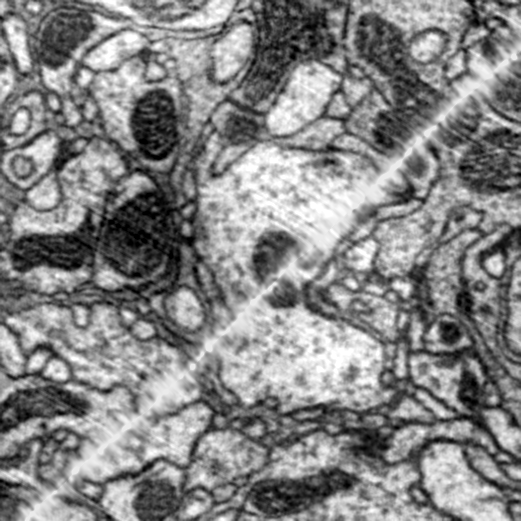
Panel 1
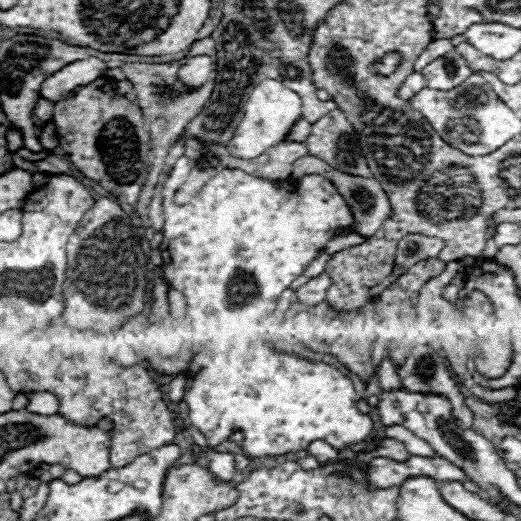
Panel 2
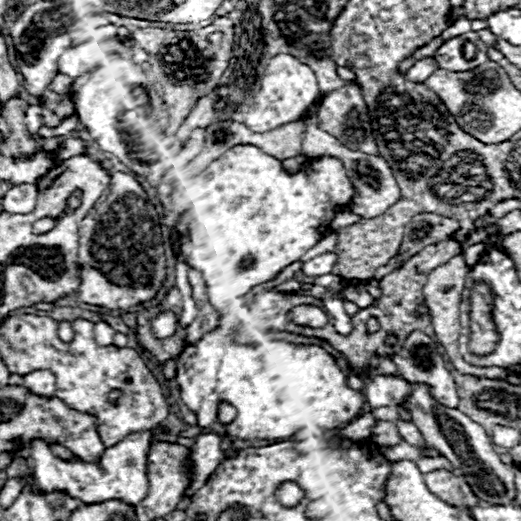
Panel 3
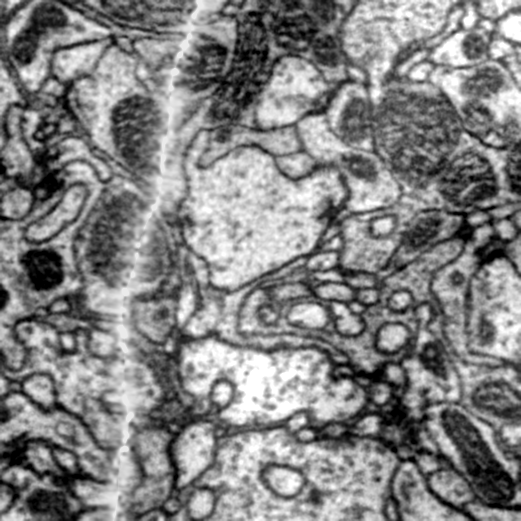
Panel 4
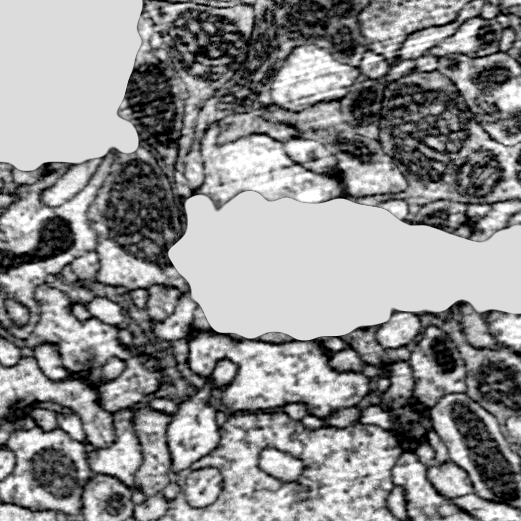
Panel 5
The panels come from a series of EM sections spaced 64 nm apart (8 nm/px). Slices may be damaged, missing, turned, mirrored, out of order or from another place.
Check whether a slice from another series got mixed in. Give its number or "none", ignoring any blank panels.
none

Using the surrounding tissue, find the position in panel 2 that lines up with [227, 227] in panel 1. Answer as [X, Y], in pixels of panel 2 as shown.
[193, 252]

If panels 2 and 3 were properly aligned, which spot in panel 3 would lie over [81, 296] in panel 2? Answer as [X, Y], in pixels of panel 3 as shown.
[93, 271]

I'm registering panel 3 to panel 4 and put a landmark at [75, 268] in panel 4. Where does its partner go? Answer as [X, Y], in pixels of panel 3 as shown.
[79, 265]

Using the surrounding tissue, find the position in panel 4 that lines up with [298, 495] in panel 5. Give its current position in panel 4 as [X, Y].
[297, 509]

